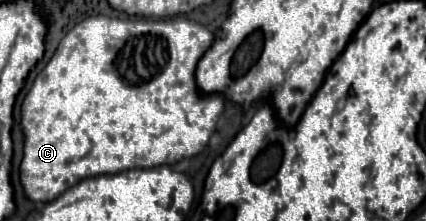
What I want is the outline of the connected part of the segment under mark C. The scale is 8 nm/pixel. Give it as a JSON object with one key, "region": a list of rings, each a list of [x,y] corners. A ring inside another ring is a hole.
{"region":[[[93,16],[85,18],[85,22],[79,22],[63,40],[61,46],[57,48],[55,56],[49,60],[49,64],[43,68],[43,72],[37,74],[29,94],[23,100],[21,106],[21,126],[25,132],[25,148],[23,148],[23,162],[21,162],[21,184],[27,194],[27,198],[35,202],[51,202],[57,198],[57,194],[65,192],[69,186],[75,186],[83,178],[93,178],[101,174],[117,174],[123,170],[131,168],[149,168],[149,166],[161,166],[161,164],[175,164],[183,158],[191,158],[199,154],[219,120],[219,116],[225,110],[227,98],[223,94],[201,94],[195,82],[195,68],[201,56],[209,50],[213,44],[213,32],[207,30],[203,24],[191,22],[185,16],[178,16],[170,20],[121,20],[121,18],[111,18],[111,16]]]}

